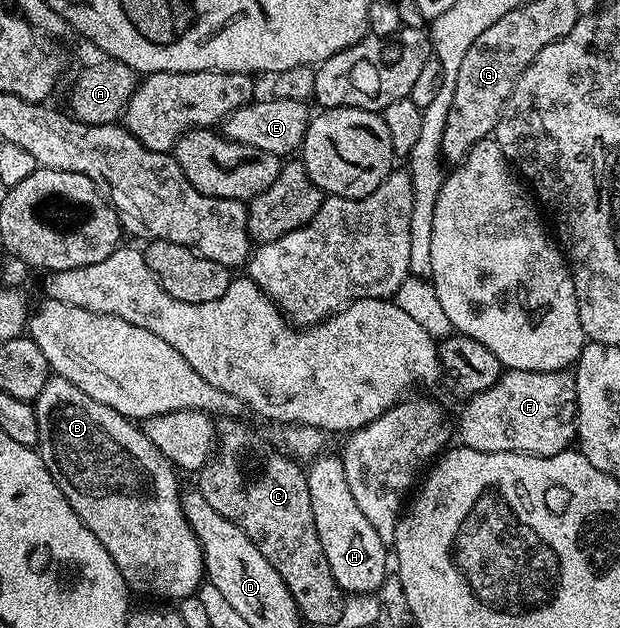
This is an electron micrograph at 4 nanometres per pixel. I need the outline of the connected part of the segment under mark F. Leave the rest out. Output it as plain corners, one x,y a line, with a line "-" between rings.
506,370
484,392
465,399
462,419
458,422
458,442
476,452
516,452
552,456
561,450
571,449
578,429
578,401
574,375
570,372
528,372
527,370

